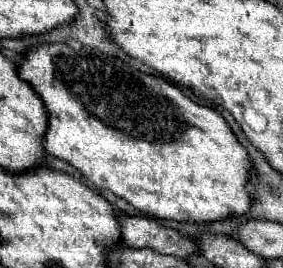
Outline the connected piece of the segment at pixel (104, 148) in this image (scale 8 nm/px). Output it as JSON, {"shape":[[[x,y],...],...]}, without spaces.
{"shape":[[[48,43],[48,45],[32,45],[26,51],[26,59],[22,59],[22,63],[18,65],[18,77],[22,77],[22,81],[26,81],[42,99],[46,113],[48,113],[48,129],[44,133],[42,145],[44,151],[52,157],[58,157],[62,161],[66,161],[68,165],[72,165],[74,169],[78,169],[82,173],[82,177],[92,183],[96,189],[102,191],[112,191],[114,195],[126,199],[130,205],[134,205],[140,213],[150,215],[150,217],[160,217],[160,219],[176,219],[176,221],[196,221],[196,223],[204,223],[204,221],[218,221],[218,219],[226,219],[230,215],[244,215],[250,209],[250,193],[244,189],[246,181],[248,181],[248,169],[250,169],[250,161],[246,155],[246,149],[236,141],[236,137],[232,135],[230,127],[226,125],[226,121],[222,119],[222,115],[210,107],[198,105],[194,103],[190,97],[186,97],[174,83],[168,83],[164,77],[154,77],[154,75],[146,75],[134,67],[130,67],[116,57],[108,57],[104,53],[90,53],[90,51],[74,51],[72,47],[64,45],[64,43]]]}

